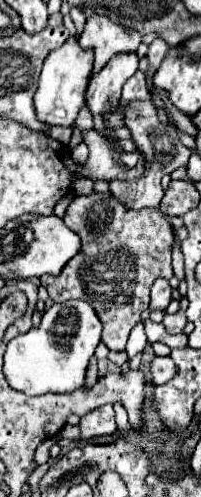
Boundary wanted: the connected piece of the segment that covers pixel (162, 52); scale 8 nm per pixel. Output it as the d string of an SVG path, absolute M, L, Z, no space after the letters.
M157 38L155 39L149 46L146 56L149 61L149 70L146 77L147 88L150 88L150 85L153 80L153 76L163 59L165 58L168 52L169 46L163 39Z

